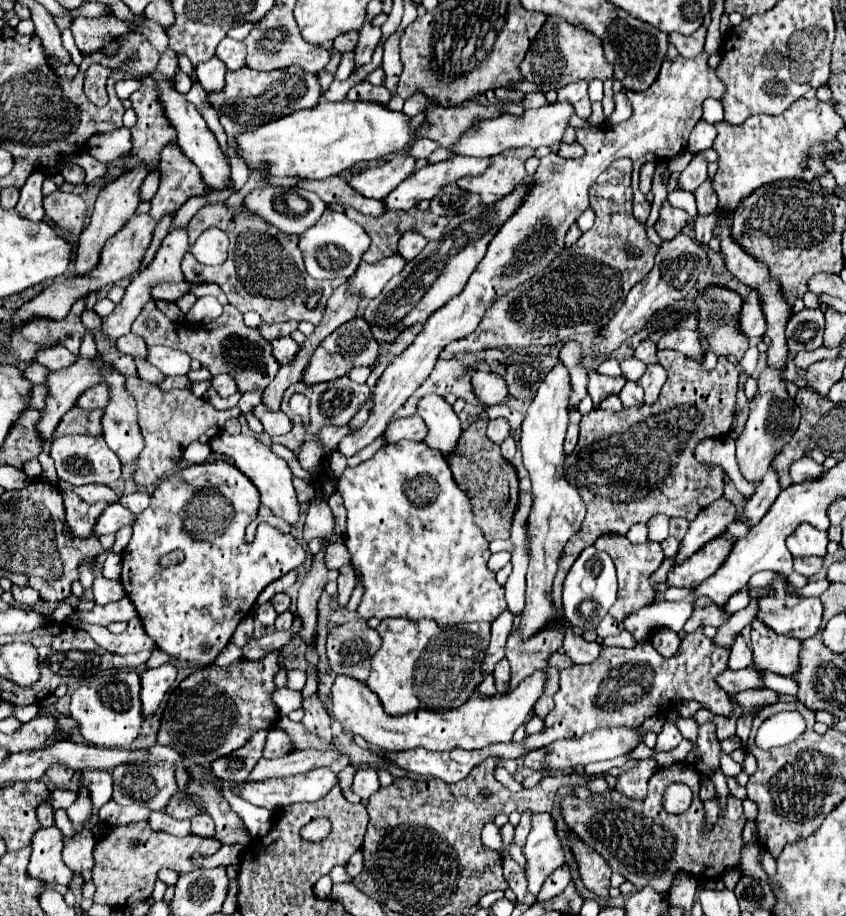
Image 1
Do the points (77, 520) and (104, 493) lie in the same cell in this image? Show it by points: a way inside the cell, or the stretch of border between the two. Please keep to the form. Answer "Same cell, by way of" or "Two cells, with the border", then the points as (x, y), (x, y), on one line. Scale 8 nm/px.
Two cells, with the border (74, 488), (75, 493), (83, 497), (87, 503), (103, 500), (109, 504)

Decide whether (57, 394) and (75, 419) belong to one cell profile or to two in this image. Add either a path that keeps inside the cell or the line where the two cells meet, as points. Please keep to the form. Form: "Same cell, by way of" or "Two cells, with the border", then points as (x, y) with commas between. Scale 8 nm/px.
Two cells, with the border (52, 439), (54, 432), (56, 431), (58, 424), (60, 423), (60, 420), (62, 420), (62, 418), (74, 407)

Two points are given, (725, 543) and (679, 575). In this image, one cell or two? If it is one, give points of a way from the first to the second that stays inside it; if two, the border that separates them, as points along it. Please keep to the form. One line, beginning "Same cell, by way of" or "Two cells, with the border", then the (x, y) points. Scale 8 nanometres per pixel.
Same cell, by way of (708, 551)

